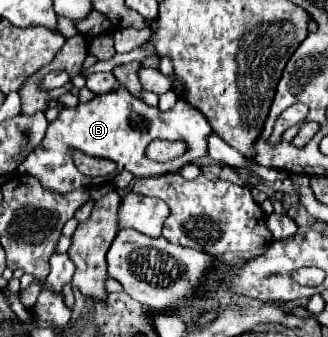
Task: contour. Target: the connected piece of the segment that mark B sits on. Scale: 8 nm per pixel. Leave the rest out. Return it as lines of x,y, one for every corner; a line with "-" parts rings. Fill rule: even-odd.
119,86
113,92
99,94
85,104
77,104
75,108
63,108
59,112
59,118
49,124
41,144
19,166
19,174
29,174
29,176
37,178
45,190
55,192
55,194
65,194
65,192
73,192
79,188
107,184
123,170
131,172
135,178
173,174
173,172
179,172
185,164
193,164
195,160
205,158
209,154
207,138
211,136
211,132
213,130
209,128
205,116
201,112
197,112
195,108
191,108
189,104
177,102
171,110
161,112
159,108
141,102
139,98
131,96
123,86
-
153,138
185,140
189,150
185,152
185,156
181,156
179,160
173,160
173,162
165,162
165,164
151,162
145,158
145,148
-
71,148
77,148
89,156
113,160
117,164
117,170
103,178
83,176
71,160
71,154
69,154

